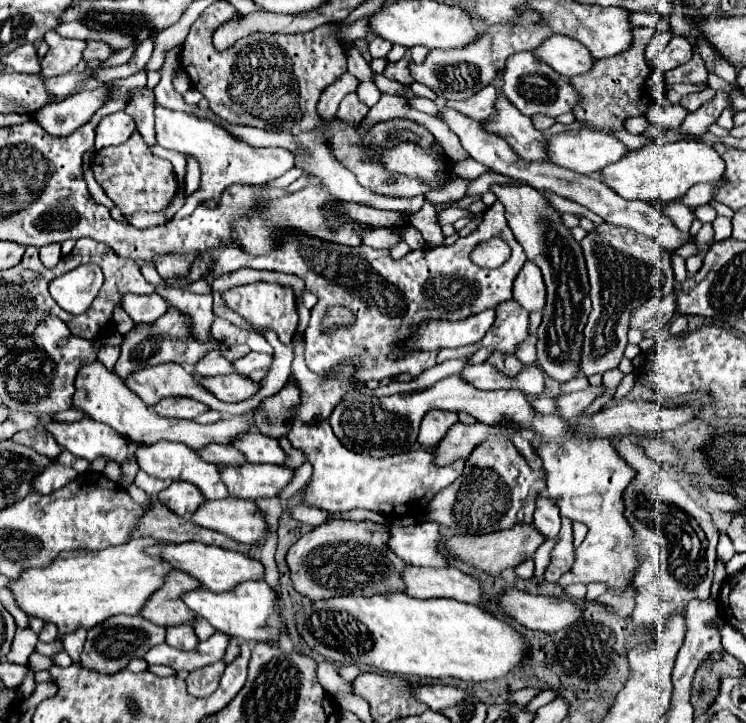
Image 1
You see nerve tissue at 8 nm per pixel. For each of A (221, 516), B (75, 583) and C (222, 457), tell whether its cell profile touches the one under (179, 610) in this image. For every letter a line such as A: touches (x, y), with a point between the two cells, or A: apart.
A: apart
B: touches (156, 590)
C: apart

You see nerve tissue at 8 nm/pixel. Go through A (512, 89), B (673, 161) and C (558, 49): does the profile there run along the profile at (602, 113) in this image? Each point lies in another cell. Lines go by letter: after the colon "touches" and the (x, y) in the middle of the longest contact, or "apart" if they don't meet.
A: touches (577, 92)
B: apart
C: touches (584, 72)

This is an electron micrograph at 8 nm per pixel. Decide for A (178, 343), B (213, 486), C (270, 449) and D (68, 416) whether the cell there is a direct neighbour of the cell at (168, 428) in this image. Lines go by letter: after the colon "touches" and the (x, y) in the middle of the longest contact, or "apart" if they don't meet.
A: touches (118, 375)
B: touches (169, 441)
C: touches (242, 434)
D: touches (79, 410)

